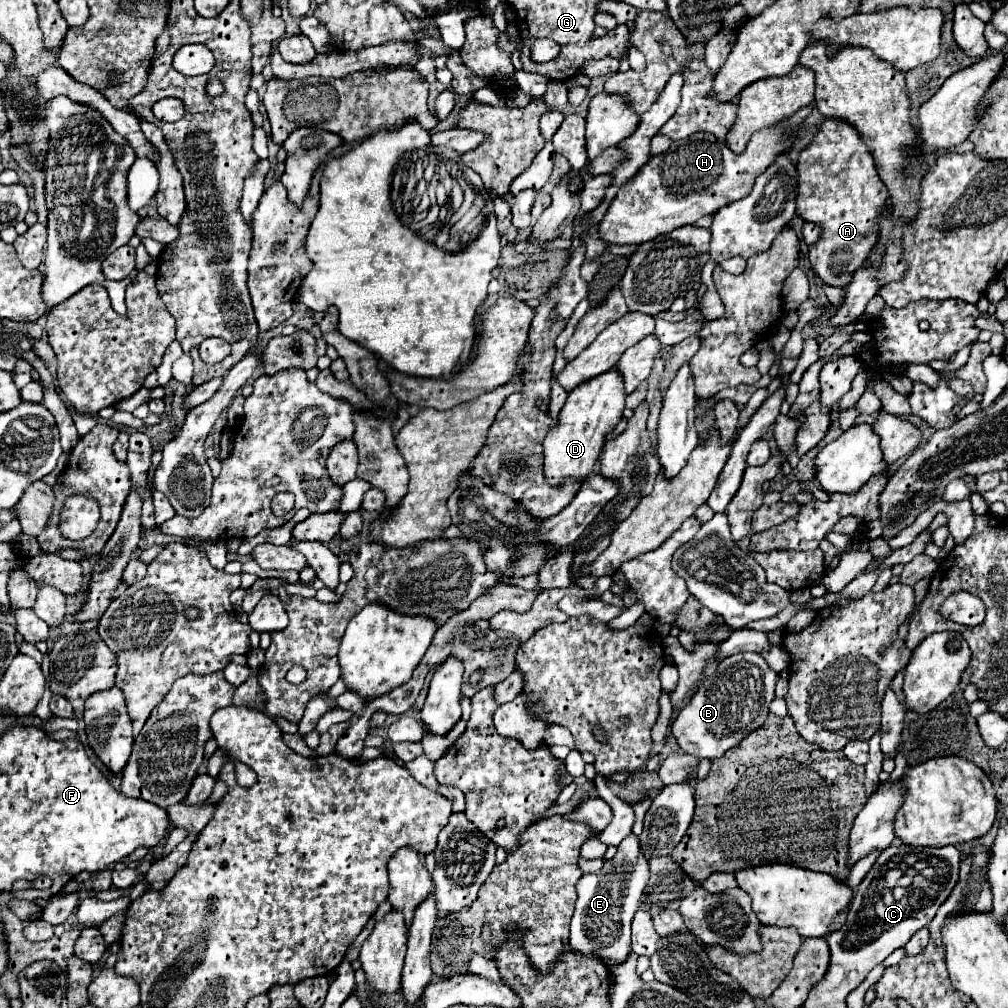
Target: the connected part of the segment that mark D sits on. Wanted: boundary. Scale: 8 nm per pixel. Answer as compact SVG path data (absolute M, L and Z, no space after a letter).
M617 365L597 377L591 377L577 385L573 393L569 393L561 413L559 423L543 441L543 457L545 457L545 479L547 483L559 485L565 477L587 479L593 471L593 465L601 453L601 445L605 443L605 435L619 423L625 409L625 385L623 375Z

